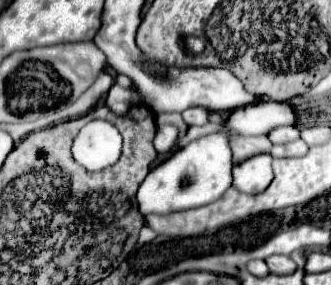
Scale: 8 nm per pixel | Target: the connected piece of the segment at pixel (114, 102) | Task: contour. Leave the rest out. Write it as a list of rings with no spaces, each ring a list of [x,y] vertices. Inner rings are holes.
[[[113,84],[111,90],[109,90],[109,94],[107,94],[107,102],[105,102],[105,104],[111,108],[113,114],[117,114],[117,116],[127,116],[131,104],[133,104],[133,102],[139,102],[139,100],[147,104],[145,96],[143,96],[143,94],[137,94],[137,90],[133,90],[133,88],[123,88],[123,86],[119,86],[119,84]]]

